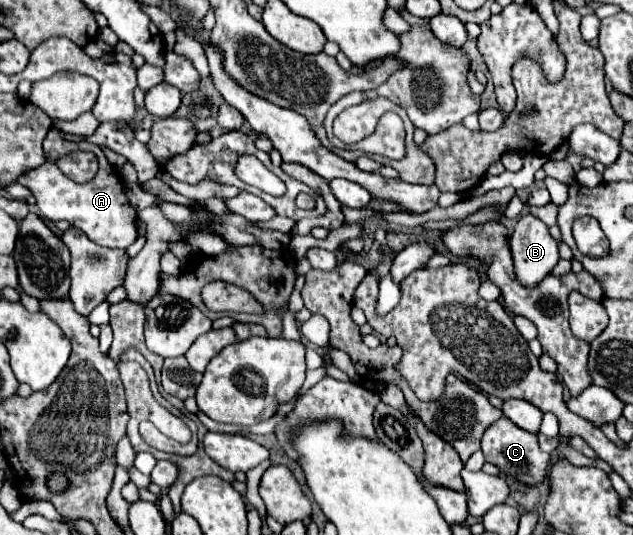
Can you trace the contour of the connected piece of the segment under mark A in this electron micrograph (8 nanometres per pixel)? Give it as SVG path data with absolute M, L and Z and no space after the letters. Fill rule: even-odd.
M50 128L48 136L46 136L46 148L44 150L46 150L46 156L52 160L52 166L32 168L32 170L24 172L22 176L18 176L18 180L16 180L18 184L26 186L32 192L40 212L46 218L50 218L52 222L68 220L72 226L86 232L86 236L90 236L90 240L96 242L98 246L128 248L130 244L134 244L138 238L138 234L136 234L136 210L128 204L128 200L122 192L122 182L120 182L114 166L106 160L102 148L92 144L92 142L64 140L58 128ZM72 150L90 150L96 154L100 168L98 168L98 174L94 180L90 180L86 184L76 184L58 170L56 160L62 154L68 154Z

